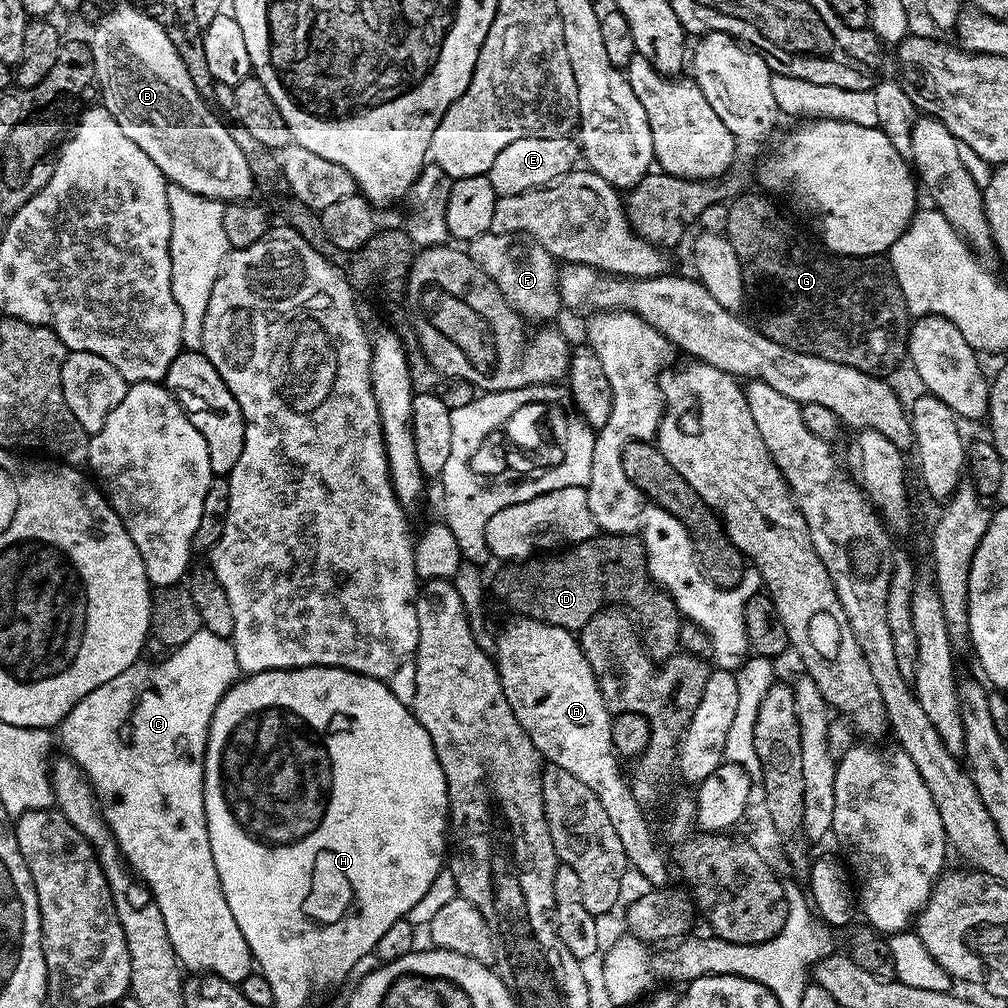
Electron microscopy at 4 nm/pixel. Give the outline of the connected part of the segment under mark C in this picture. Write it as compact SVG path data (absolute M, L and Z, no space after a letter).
M202 627L198 630L198 634L194 634L194 638L190 638L180 648L171 649L163 658L148 662L152 664L144 664L145 662L132 664L126 670L122 670L118 678L110 678L106 686L98 686L98 690L90 690L90 694L86 694L86 698L82 698L82 702L78 702L78 706L74 706L74 710L70 710L70 714L66 714L66 718L58 726L58 740L59 743L60 740L64 743L63 751L71 756L74 763L84 771L89 784L96 791L100 811L103 812L104 820L110 826L121 856L124 857L129 869L147 884L158 910L162 910L162 922L166 922L166 930L174 946L176 959L189 973L220 976L223 980L229 980L231 984L238 986L254 971L254 961L246 938L242 938L242 930L238 930L238 922L234 922L236 912L230 912L232 904L228 904L228 892L224 892L224 876L220 876L220 864L216 864L216 852L210 852L212 824L208 826L208 763L204 761L214 710L220 699L230 691L241 675L241 657L236 656L236 652L238 653L237 645L229 637L210 634L210 630Z

